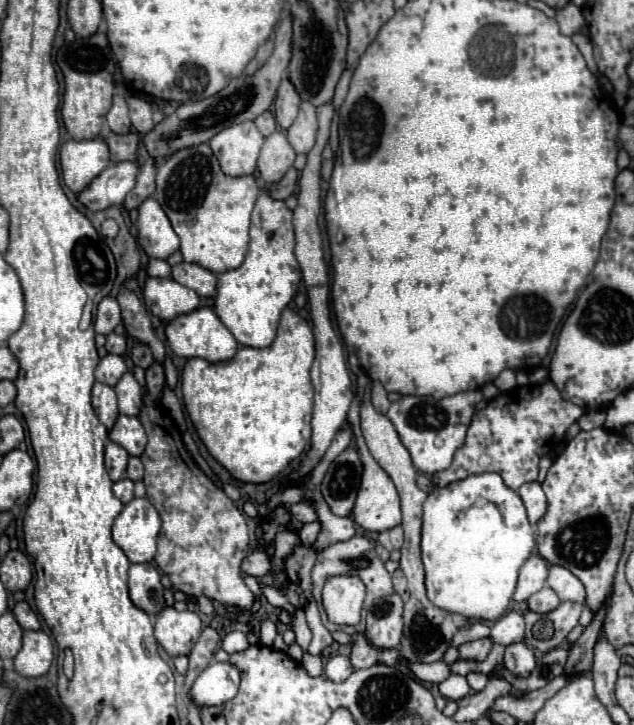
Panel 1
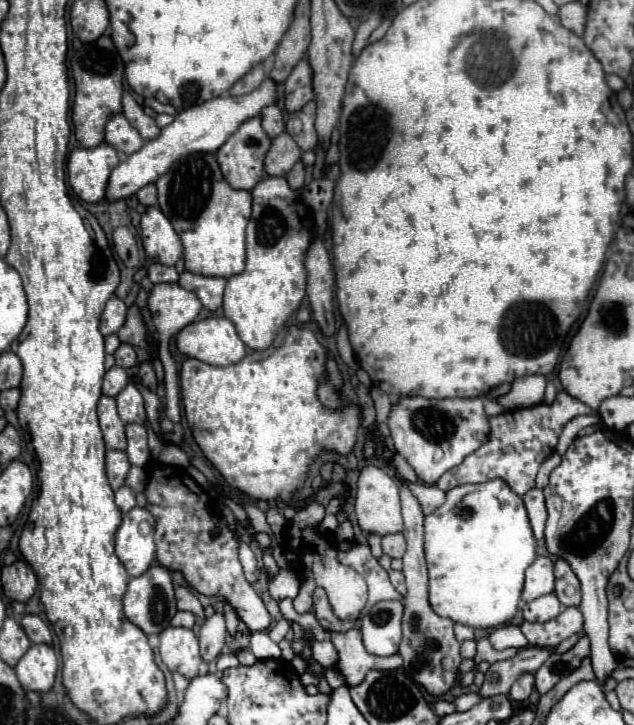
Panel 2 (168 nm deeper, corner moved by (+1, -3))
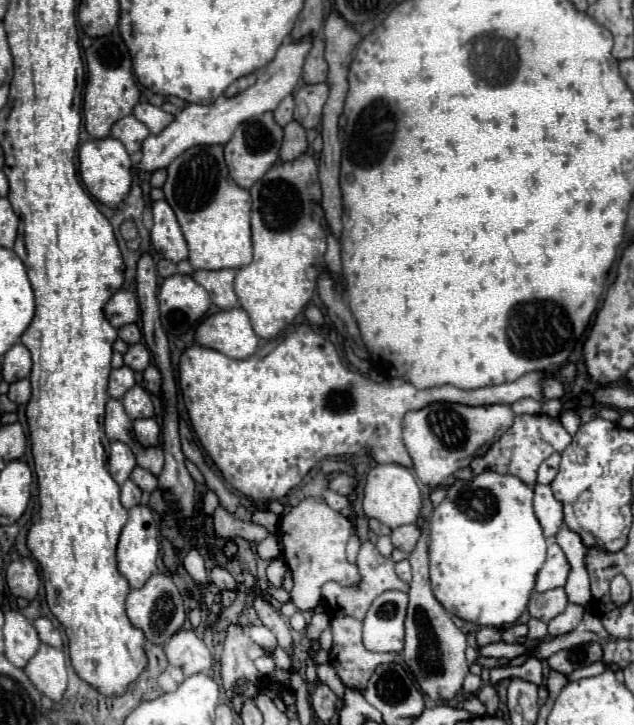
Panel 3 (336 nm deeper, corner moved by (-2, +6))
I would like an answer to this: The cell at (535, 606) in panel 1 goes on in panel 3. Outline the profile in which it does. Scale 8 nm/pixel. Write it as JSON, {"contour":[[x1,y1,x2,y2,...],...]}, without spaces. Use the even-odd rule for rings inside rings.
{"contour":[[553,588,547,592,533,592,533,596,529,600,529,614,533,618,549,622,557,614,561,614,567,604,569,604,569,600,567,600,567,594,563,588]]}

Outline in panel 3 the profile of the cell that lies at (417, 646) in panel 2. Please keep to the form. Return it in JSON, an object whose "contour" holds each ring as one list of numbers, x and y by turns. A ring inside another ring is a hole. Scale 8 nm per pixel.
{"contour":[[423,518,417,520,417,526,423,528,423,536,417,548,409,554,409,562,413,568,413,580,409,582,409,610,405,620,405,648,403,660,419,682,421,690,431,700,453,700,465,676,469,674,469,662,465,660,465,634,453,624,451,616,437,602,429,584,429,554,427,554,427,524]]}

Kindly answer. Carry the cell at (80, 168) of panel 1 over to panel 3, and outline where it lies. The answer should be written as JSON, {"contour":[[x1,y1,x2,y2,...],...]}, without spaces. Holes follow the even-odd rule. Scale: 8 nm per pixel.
{"contour":[[111,136,101,138,101,140,89,140,79,148,79,172,81,172,81,180,85,188,89,190,89,194,105,206,117,208,131,190,131,182,133,182,131,158,125,146]]}

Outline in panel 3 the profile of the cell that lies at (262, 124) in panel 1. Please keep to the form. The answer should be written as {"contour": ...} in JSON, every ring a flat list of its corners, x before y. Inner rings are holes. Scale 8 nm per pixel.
{"contour":[[291,94,285,96,285,98,281,100,281,104,273,110,273,114,275,114,277,124,281,124,281,126,289,124,289,122,293,120,293,96,291,96]]}

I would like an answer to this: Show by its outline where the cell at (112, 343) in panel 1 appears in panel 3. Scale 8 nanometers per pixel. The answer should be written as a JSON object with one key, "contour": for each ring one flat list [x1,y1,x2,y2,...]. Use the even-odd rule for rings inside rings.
{"contour":[[133,344,129,346,125,358,125,366,129,366,133,372,143,372,151,364,151,354,145,344]]}

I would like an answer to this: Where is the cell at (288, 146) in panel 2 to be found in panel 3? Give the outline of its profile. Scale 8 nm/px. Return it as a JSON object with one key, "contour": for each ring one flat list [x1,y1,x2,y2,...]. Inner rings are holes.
{"contour":[[289,122,285,128,285,138,281,146,281,160,289,162,307,150,307,132,299,122]]}

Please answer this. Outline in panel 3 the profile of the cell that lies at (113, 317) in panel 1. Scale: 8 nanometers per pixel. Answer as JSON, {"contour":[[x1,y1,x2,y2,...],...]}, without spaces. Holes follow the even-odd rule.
{"contour":[[129,290,115,292,111,296,111,300,107,302,107,306,105,306,105,316,115,328,137,322,137,318,139,318,137,296,133,292,129,292]]}

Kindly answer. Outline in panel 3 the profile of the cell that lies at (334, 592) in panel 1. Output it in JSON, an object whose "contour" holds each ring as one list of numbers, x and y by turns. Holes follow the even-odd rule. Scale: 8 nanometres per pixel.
{"contour":[[317,498,301,500,281,518,277,536,281,536,283,556,293,578,291,600,301,612,313,610,317,606,317,602,321,600,321,586,325,582,335,580,341,586,357,584,357,580,361,578,359,570,345,558,345,546,353,534,353,520,343,516,341,512,331,510,325,502,319,502]]}

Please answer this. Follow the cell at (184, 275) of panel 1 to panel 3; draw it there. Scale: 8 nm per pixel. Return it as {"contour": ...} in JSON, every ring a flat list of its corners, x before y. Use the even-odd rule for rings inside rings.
{"contour":[[197,270,193,272,193,280,201,284,215,306,221,310,231,310,237,306,237,294,233,290,233,278,235,270]]}

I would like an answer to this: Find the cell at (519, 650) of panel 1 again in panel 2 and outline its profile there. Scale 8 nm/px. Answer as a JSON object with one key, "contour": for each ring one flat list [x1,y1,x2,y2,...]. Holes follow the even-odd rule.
{"contour":[[522,673,518,681,510,689,510,699,512,701,526,701,534,689,534,675,532,673]]}

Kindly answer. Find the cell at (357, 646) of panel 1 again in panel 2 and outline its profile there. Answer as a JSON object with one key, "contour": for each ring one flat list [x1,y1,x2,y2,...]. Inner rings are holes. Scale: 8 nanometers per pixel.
{"contour":[[358,629,332,633,332,643,340,655,336,667,346,677,346,683,350,687,362,683,370,669,398,669,402,665,402,657,398,657,398,653,390,657,378,657,368,653]]}

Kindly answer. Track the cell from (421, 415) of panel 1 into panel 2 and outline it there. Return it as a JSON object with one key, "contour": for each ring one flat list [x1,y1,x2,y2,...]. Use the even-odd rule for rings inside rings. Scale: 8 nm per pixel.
{"contour":[[400,397,388,415,390,437,396,451,414,467,416,475,424,483,436,483,442,473,460,465,466,455,474,453,488,433,488,417,484,413,484,397,466,399,424,399,424,397]]}

